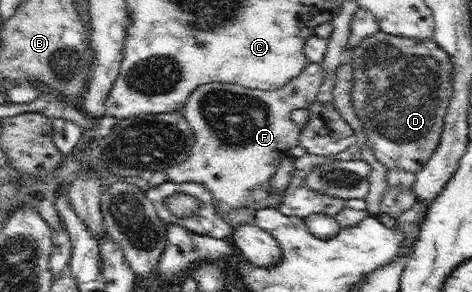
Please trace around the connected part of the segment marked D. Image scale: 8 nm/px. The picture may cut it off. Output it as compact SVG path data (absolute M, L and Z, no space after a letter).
M380 30L371 36L365 37L361 43L353 49L351 63L353 65L351 102L355 113L357 113L357 118L361 121L363 131L365 131L365 136L367 137L366 143L373 151L375 158L377 158L386 169L401 168L414 173L421 170L421 168L425 166L425 163L431 158L431 155L433 155L433 151L437 149L437 145L439 145L441 131L445 128L443 121L445 121L445 115L447 115L447 111L449 111L449 99L451 99L451 95L453 95L453 65L449 64L447 52L445 52L433 38L417 41L411 38L390 35Z

